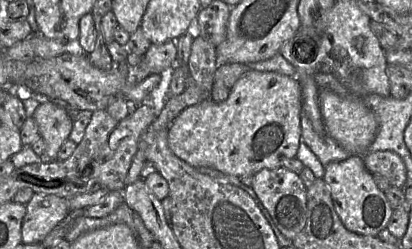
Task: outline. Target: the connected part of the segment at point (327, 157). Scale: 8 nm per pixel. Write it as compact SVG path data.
M301 111L300 125L302 141L307 144L324 166L332 162L344 161L352 155L338 145L327 133L316 132L303 111Z

